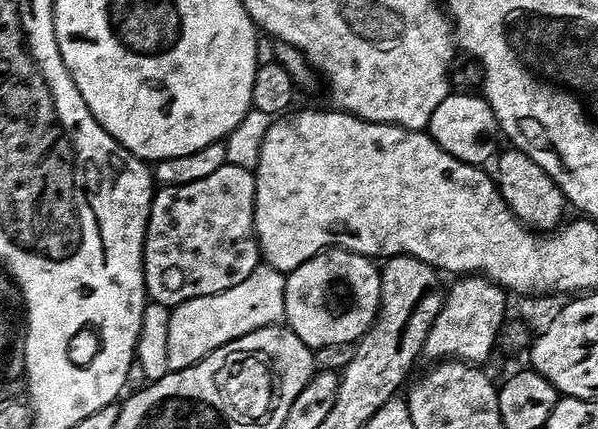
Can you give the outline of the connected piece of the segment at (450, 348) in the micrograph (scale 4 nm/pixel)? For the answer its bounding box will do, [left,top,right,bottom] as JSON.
[423,275,508,364]

